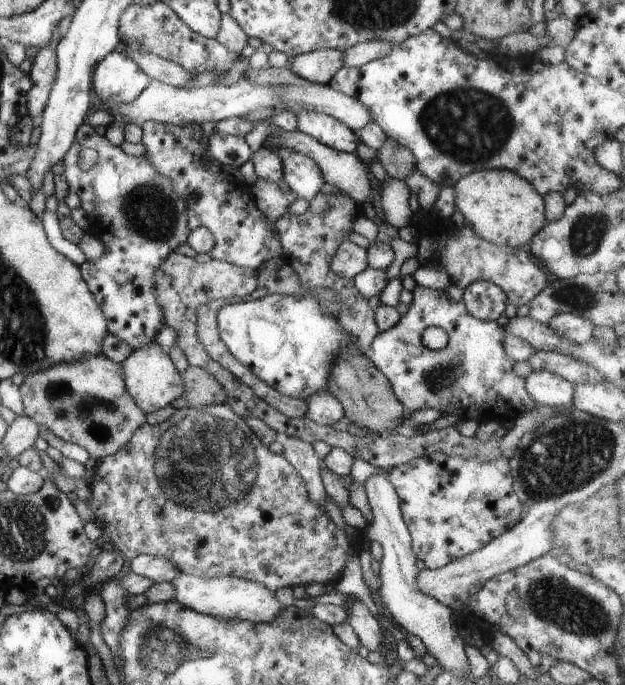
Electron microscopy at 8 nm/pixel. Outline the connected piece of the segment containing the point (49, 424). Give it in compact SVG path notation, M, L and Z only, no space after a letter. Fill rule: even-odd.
M104 353L34 372L26 376L19 390L27 417L58 438L82 446L96 462L116 454L130 442L138 427L150 420L126 390L120 364Z

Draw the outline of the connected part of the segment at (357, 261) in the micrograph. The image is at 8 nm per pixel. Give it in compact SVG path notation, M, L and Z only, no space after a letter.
M349 240L338 246L334 258L330 260L330 270L342 278L353 279L368 268L368 250Z

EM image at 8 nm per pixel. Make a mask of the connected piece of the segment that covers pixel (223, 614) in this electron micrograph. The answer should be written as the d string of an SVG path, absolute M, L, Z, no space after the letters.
M180 572L172 586L176 588L176 601L200 614L224 620L247 620L254 624L270 624L286 606L281 604L269 588L263 584L233 576L204 578Z

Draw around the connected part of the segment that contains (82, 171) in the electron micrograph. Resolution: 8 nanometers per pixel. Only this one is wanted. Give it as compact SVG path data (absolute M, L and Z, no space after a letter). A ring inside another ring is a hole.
M84 122L78 128L72 146L63 158L64 176L69 190L80 196L90 230L104 244L104 254L96 262L86 261L79 266L81 276L88 285L92 296L104 313L110 334L126 342L132 350L153 344L158 332L165 328L164 312L154 294L154 274L164 262L164 258L174 252L180 244L187 242L188 230L187 202L172 188L172 182L160 176L152 162L142 156L129 156L120 146L110 143L105 136L99 136L94 127Z

